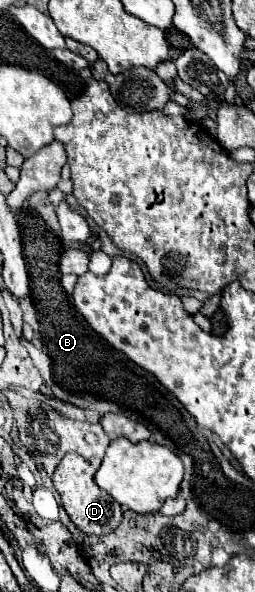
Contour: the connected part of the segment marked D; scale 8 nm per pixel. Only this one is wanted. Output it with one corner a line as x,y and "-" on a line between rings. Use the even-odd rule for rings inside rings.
65,454
53,472
53,486
59,492
63,508
69,514
71,522
77,528
81,528
85,534
103,536
119,526
123,514
121,514
121,506
105,490
97,488
93,476
95,476
95,468
85,458
81,458
79,454

